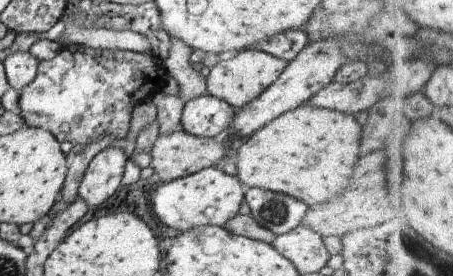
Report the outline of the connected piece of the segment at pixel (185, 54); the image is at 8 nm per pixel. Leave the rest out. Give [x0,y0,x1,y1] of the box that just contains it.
[163,38,207,102]

